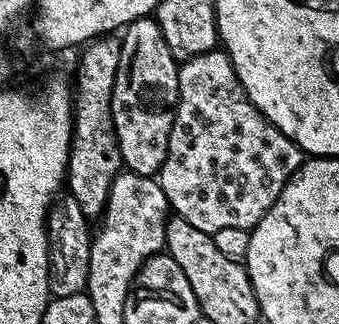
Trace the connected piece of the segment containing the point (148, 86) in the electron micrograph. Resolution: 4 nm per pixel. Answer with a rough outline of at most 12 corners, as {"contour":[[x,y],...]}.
{"contour":[[156,19],[120,33],[111,114],[121,163],[167,158],[179,61]]}

